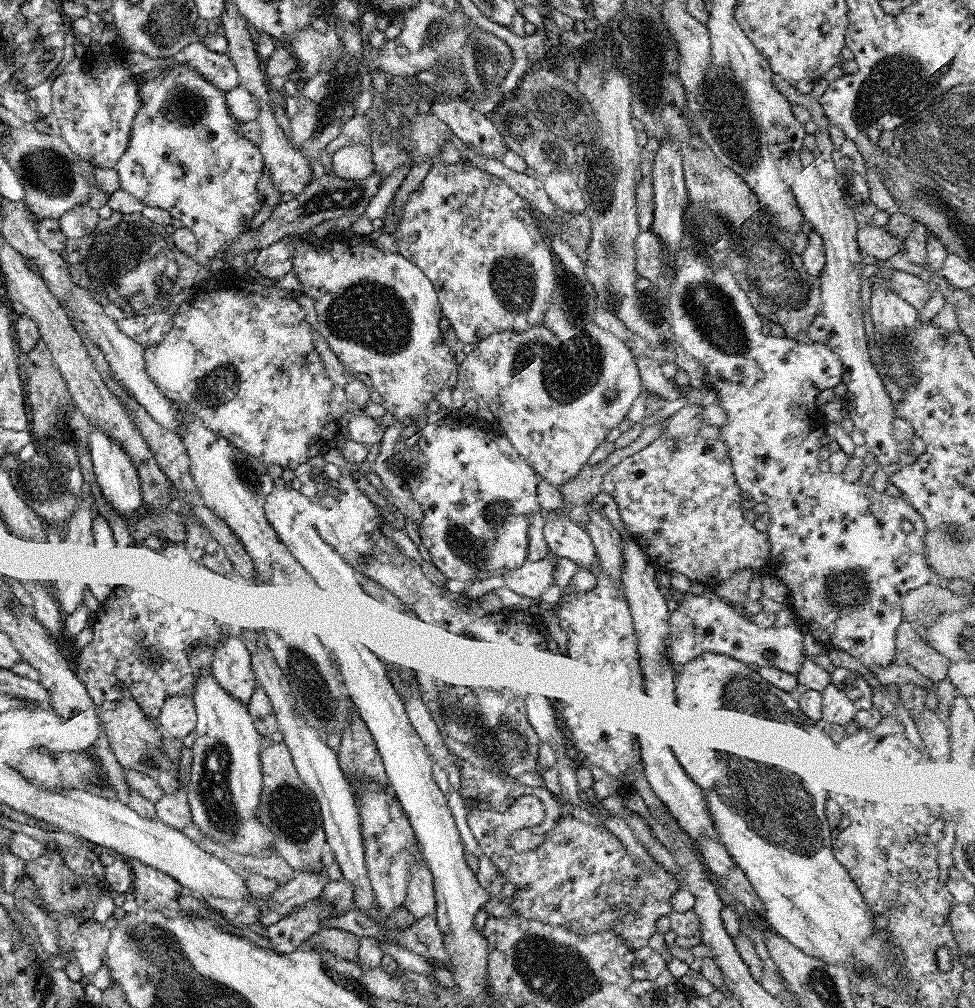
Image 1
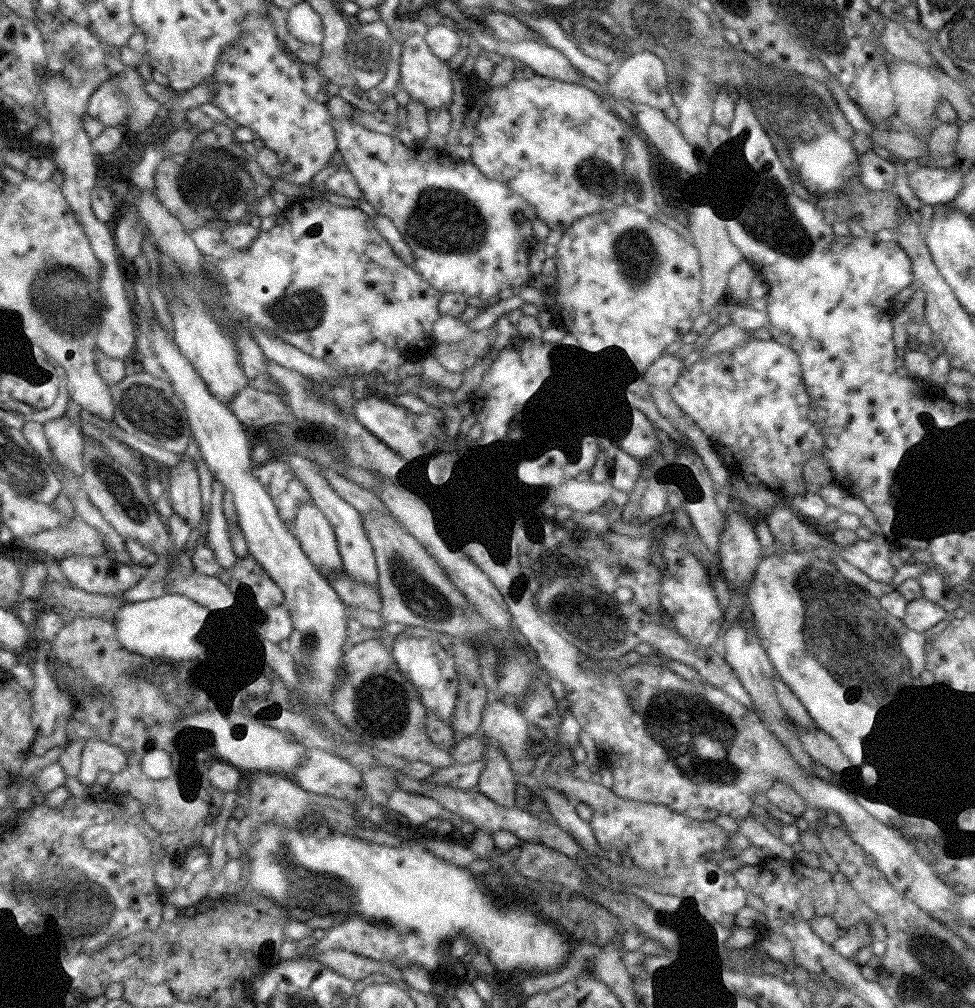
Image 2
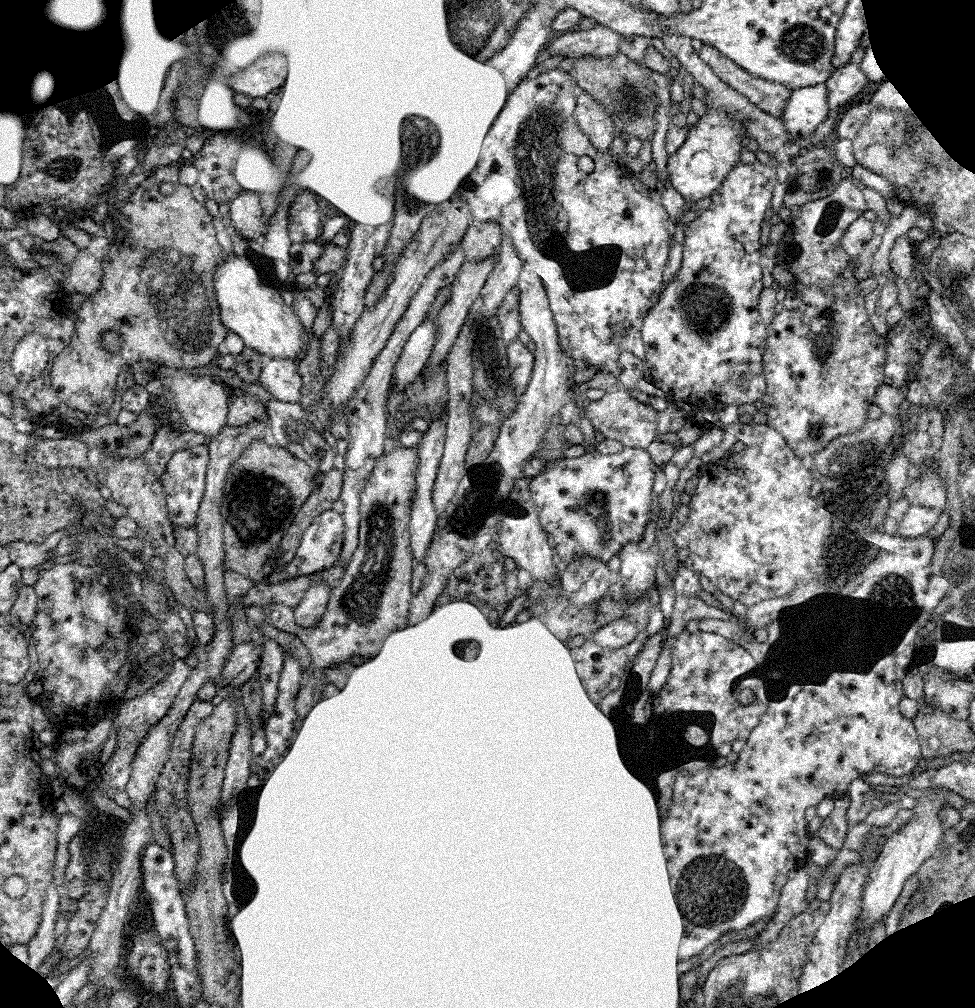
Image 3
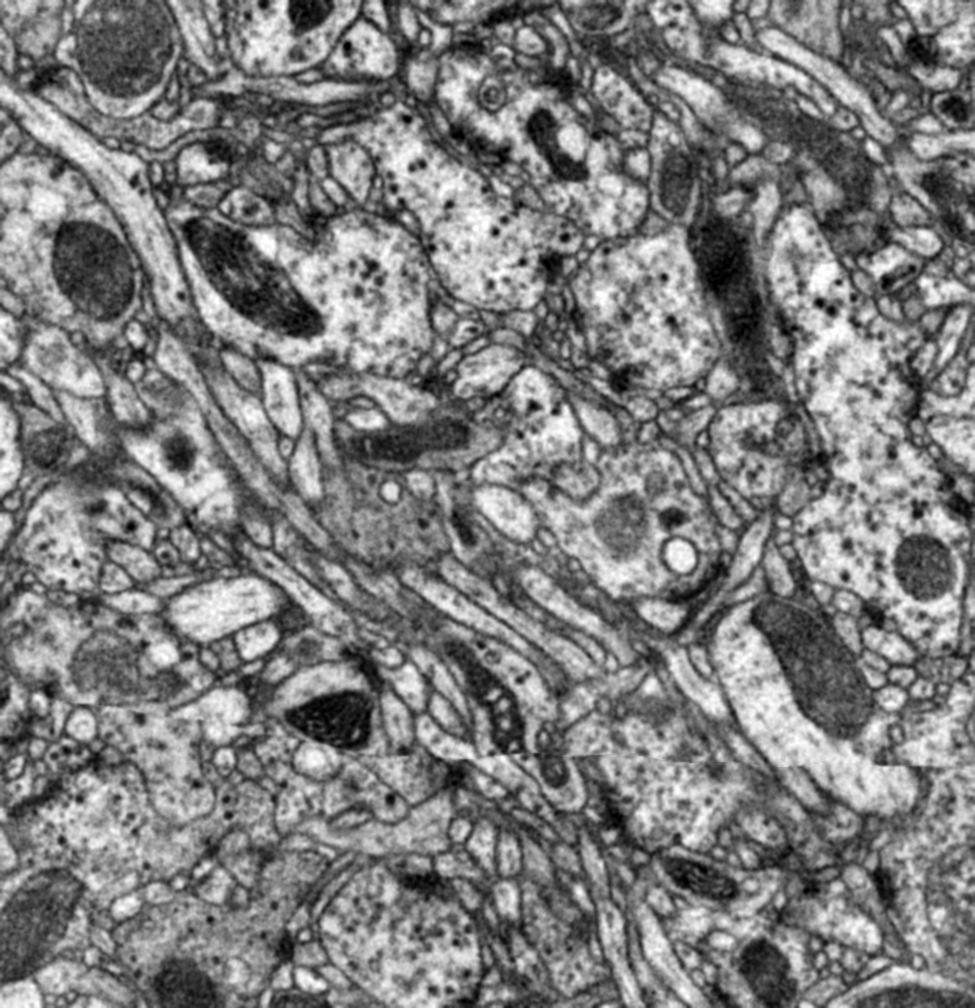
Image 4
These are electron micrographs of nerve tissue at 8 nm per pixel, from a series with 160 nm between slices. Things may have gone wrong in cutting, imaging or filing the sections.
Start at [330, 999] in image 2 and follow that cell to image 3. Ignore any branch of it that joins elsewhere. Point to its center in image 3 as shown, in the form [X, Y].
[5, 586]

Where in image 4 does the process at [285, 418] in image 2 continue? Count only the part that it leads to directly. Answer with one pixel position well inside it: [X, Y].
[243, 369]

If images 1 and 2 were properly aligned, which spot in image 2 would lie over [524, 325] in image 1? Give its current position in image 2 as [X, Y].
[619, 214]

